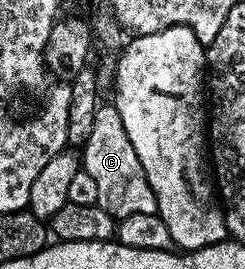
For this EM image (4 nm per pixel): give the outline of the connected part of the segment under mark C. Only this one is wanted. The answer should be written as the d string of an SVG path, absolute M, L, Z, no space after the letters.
M100 105L96 109L96 121L92 121L92 133L81 148L80 163L89 176L96 181L99 199L97 206L102 207L115 220L132 217L132 213L148 213L156 215L156 193L152 193L152 185L148 185L148 177L144 173L144 165L140 165L140 157L136 157L136 149L132 149L132 141L128 141L128 133L124 133L124 121L120 121L120 113L112 105Z

